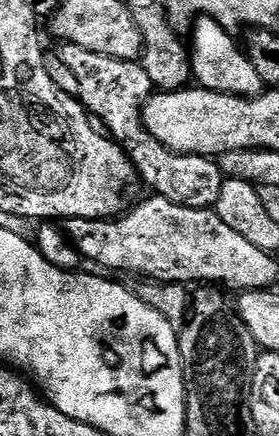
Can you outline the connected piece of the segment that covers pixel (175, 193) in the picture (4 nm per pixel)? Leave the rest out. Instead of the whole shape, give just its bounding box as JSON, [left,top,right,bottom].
[58,44,225,210]

